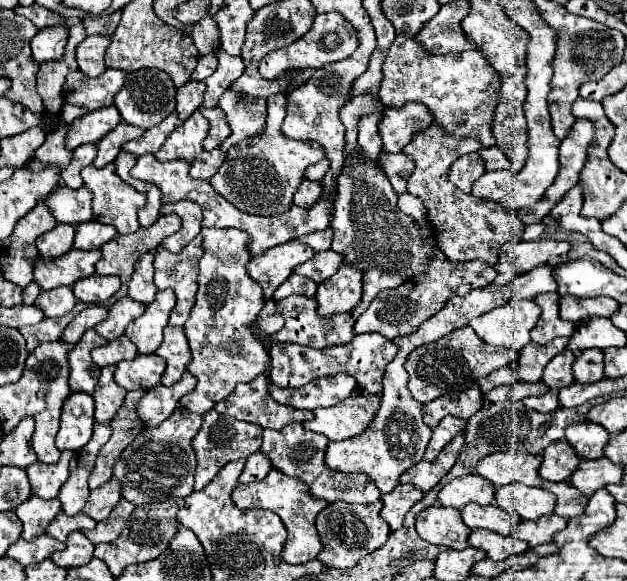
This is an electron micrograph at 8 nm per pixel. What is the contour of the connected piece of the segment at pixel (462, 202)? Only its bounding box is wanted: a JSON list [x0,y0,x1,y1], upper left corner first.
[404,125,524,265]

